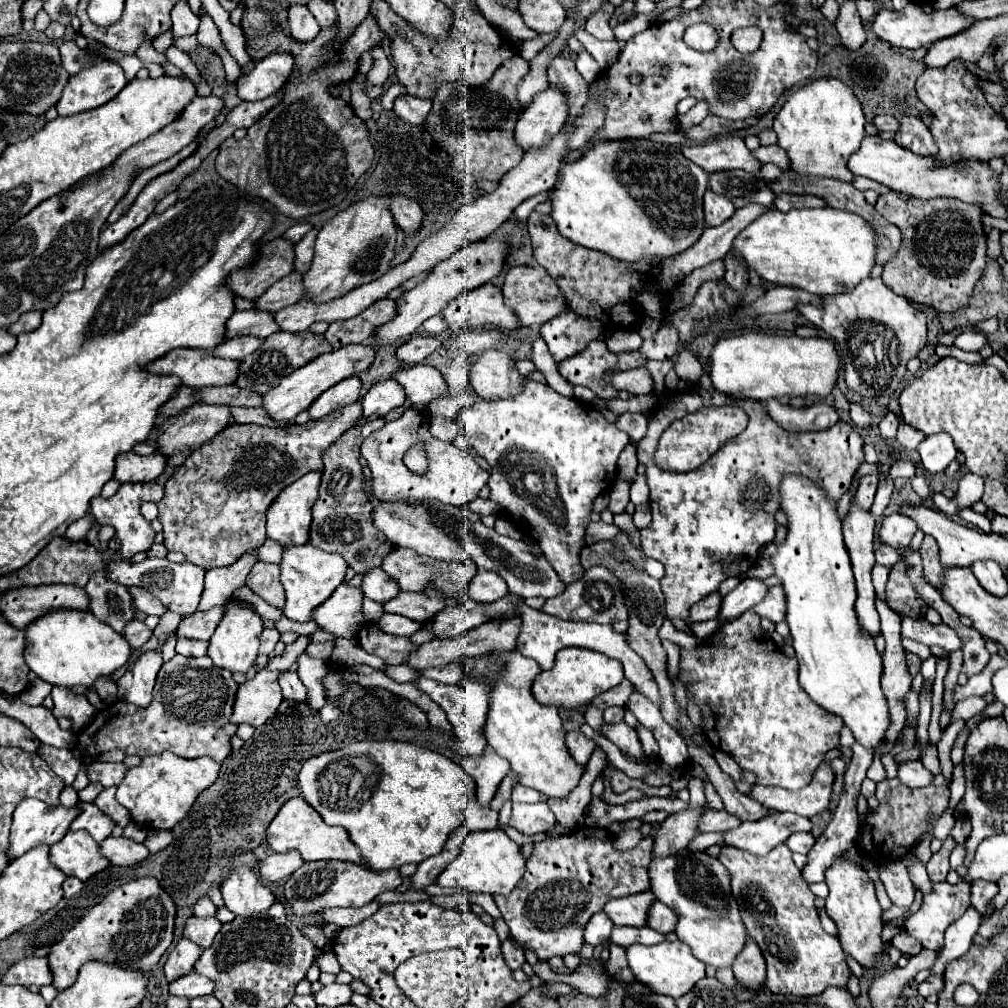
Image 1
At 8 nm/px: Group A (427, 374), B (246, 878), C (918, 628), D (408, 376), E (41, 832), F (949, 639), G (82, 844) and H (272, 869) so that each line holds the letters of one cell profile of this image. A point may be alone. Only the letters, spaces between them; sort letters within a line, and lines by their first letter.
A D
B
C F
E
G
H

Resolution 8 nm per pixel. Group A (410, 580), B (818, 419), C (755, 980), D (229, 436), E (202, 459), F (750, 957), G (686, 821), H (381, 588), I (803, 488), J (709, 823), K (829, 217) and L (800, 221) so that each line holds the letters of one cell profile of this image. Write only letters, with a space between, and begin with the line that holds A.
A
B
C F
D E
G
H
I
J
K L

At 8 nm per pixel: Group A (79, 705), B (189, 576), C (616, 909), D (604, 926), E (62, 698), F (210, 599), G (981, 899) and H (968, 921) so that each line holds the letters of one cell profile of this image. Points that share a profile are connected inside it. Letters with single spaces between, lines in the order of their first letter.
A E
B
C
D
F
G
H

